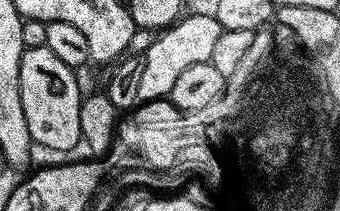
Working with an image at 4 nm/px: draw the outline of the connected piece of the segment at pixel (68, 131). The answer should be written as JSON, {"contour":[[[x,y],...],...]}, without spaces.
{"contour":[[[27,47],[21,52],[19,61],[19,89],[23,101],[23,117],[27,117],[27,129],[31,133],[34,144],[38,148],[46,147],[49,151],[69,151],[81,143],[79,129],[79,109],[83,98],[83,90],[77,84],[78,72],[74,68],[63,65],[55,53],[46,47]]]}

